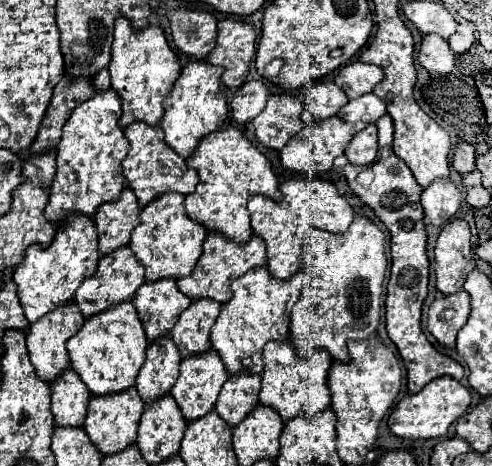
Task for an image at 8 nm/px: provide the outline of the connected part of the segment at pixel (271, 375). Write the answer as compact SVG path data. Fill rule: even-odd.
M292 340L286 342L268 342L264 346L264 372L262 372L262 390L260 404L274 408L284 422L300 414L318 414L330 408L330 390L328 390L328 370L332 358L318 350L310 358L298 358Z

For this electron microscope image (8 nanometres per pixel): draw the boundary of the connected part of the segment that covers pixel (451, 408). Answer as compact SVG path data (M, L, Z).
M442 376L438 380L432 380L424 390L420 390L418 394L408 394L404 396L392 410L390 418L388 418L388 426L392 430L394 436L404 438L404 440L430 440L430 438L440 438L446 436L448 426L460 418L466 408L470 406L472 396L470 392L454 378Z

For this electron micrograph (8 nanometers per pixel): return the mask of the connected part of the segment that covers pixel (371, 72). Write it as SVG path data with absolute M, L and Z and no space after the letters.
M352 62L338 72L334 82L346 92L348 100L354 100L354 98L360 98L362 94L372 92L374 86L382 82L382 78L384 78L384 72L378 66L364 64L364 62Z

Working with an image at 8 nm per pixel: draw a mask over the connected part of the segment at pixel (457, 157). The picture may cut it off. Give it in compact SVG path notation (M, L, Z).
M460 140L456 150L454 150L454 156L452 156L452 166L458 174L468 174L472 172L476 166L474 166L474 160L476 160L476 152L474 152L474 146L468 144L466 140Z

